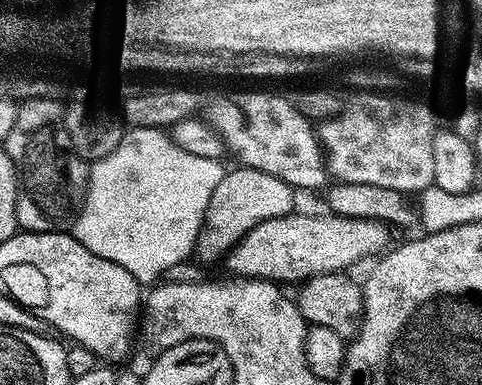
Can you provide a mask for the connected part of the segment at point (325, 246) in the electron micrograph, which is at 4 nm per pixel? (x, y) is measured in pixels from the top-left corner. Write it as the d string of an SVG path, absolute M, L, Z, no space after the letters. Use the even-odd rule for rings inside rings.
M294 211L288 217L267 219L229 250L223 264L237 279L304 283L315 275L348 270L348 265L355 264L360 257L368 253L380 254L390 244L390 230L379 221L324 216L312 217L309 213Z

